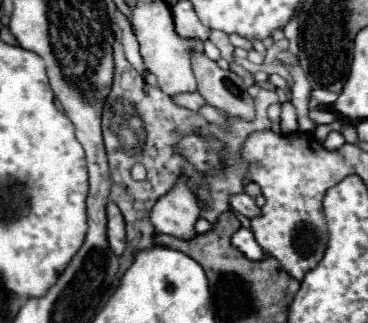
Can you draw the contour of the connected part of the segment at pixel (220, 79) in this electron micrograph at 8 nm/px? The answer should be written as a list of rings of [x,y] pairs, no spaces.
[[[191,51],[191,67],[199,85],[199,93],[211,107],[233,113],[243,119],[253,119],[253,99],[243,89],[243,81],[231,71],[221,69],[205,53]]]

